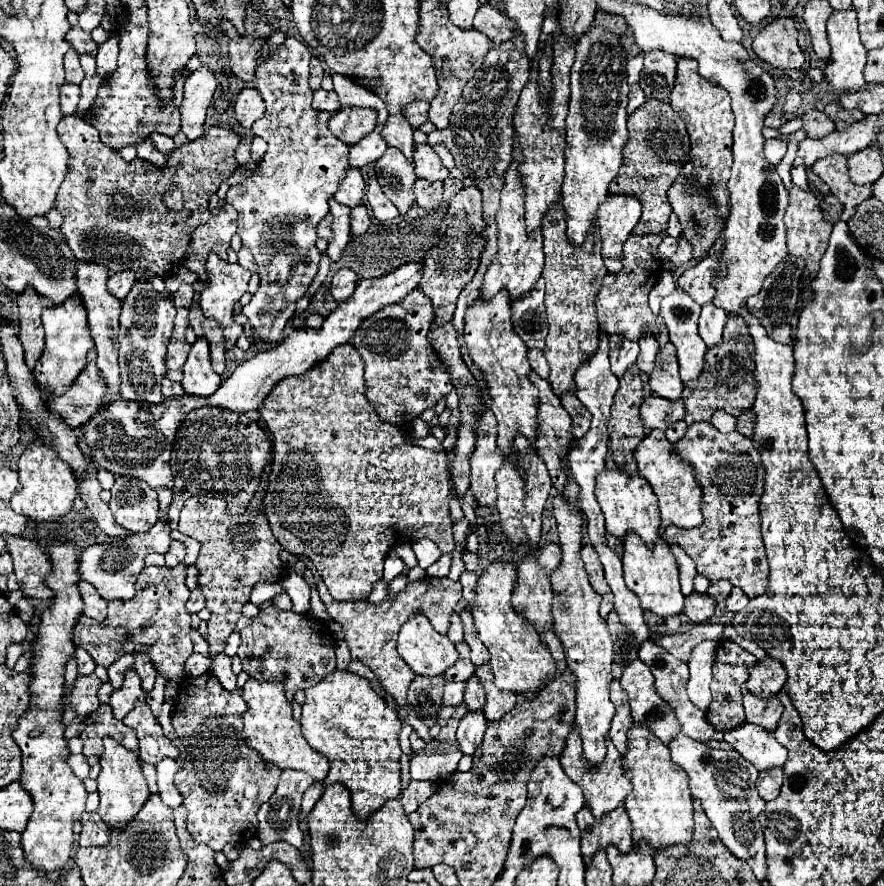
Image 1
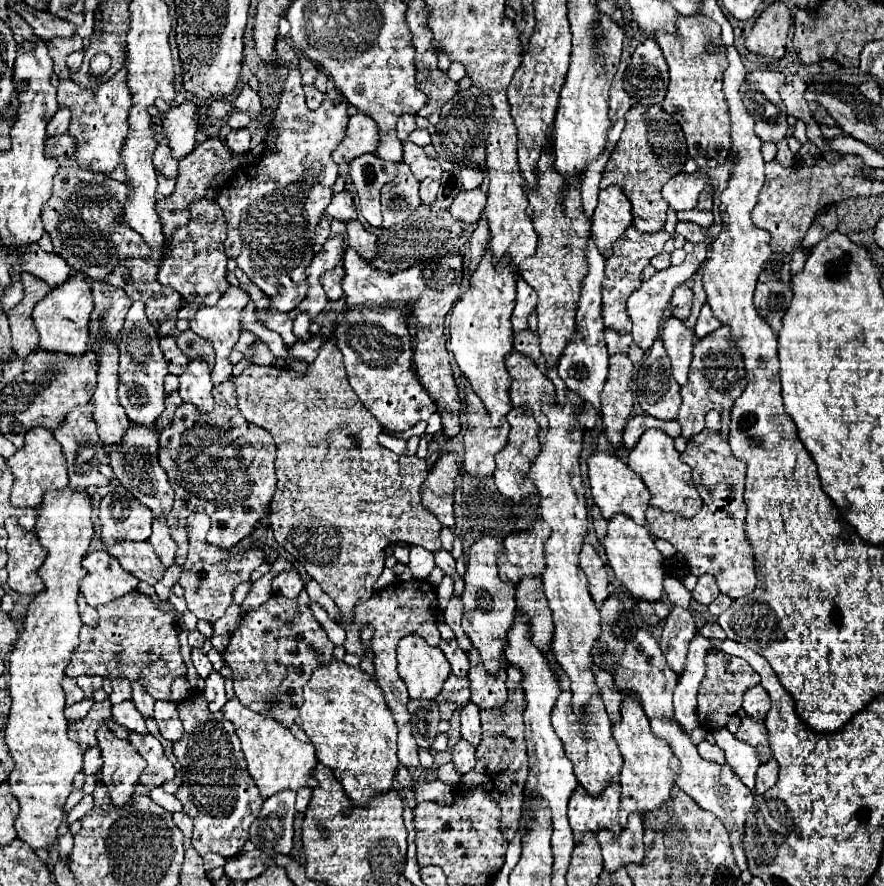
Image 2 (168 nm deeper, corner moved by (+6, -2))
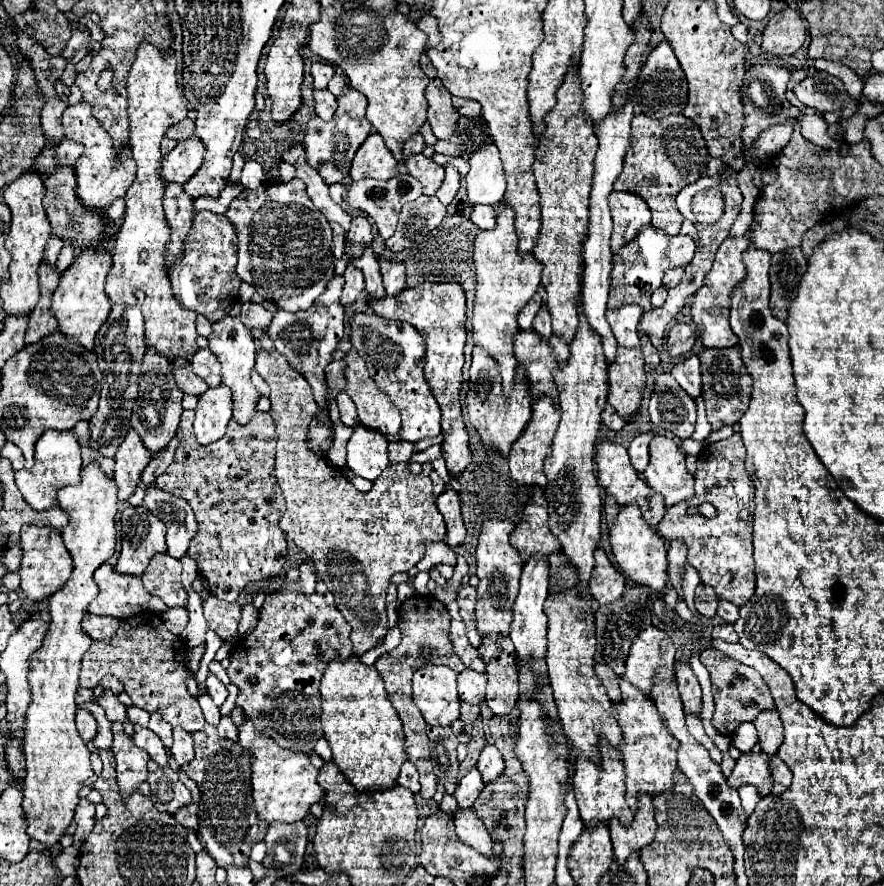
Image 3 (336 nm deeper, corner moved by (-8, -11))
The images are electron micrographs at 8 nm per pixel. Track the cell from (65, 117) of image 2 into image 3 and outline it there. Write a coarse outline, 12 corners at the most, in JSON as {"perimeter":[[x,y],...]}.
{"perimeter":[[65,139],[55,153],[59,167],[75,165],[83,145]]}

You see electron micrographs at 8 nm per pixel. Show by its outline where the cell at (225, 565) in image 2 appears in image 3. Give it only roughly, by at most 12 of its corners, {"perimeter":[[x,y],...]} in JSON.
{"perimeter":[[209,595],[203,613],[209,629],[221,639],[237,633],[239,603]]}

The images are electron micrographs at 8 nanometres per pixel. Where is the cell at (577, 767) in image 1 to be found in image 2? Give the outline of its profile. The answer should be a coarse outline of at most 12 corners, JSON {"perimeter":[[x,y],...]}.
{"perimeter":[[553,654],[561,696],[553,728],[577,782],[597,798],[621,776],[621,752],[601,698],[571,710],[569,678]]}

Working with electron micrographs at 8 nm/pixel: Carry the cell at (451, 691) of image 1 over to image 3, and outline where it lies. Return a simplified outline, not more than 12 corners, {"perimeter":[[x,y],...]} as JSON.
{"perimeter":[[465,669],[459,673],[461,701],[485,701],[485,673]]}

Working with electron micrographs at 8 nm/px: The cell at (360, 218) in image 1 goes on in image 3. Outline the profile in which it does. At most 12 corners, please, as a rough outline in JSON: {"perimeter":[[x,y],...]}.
{"perimeter":[[379,261],[387,295],[407,289],[403,263]]}

